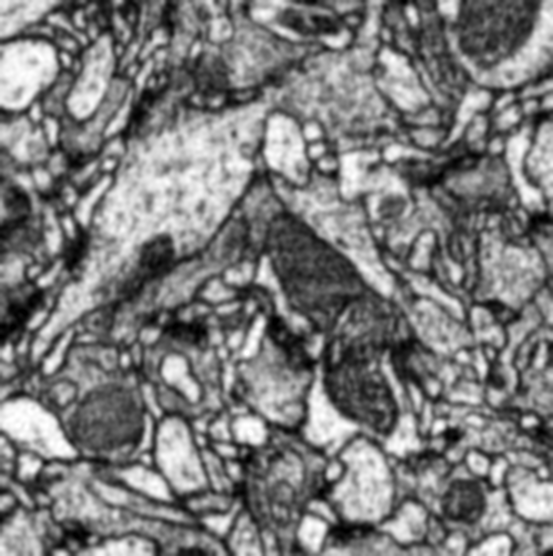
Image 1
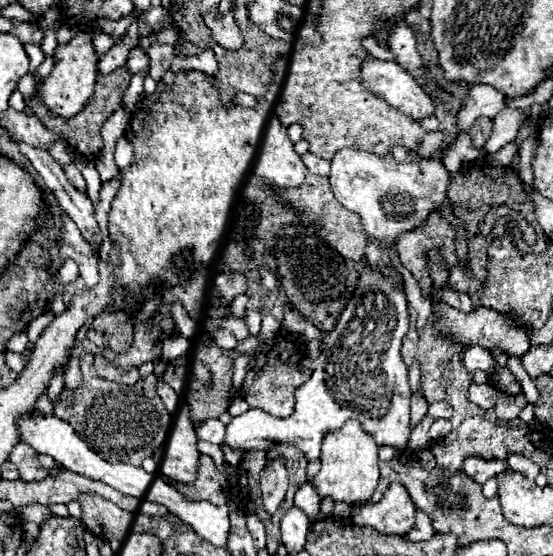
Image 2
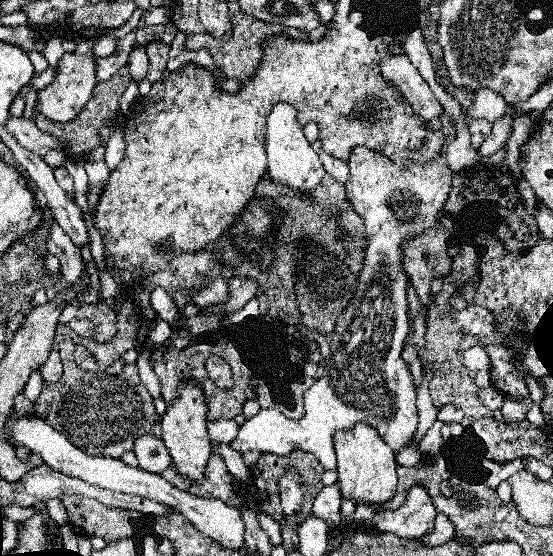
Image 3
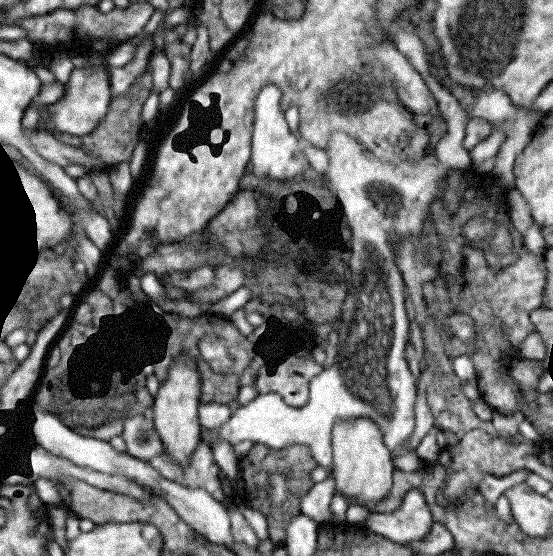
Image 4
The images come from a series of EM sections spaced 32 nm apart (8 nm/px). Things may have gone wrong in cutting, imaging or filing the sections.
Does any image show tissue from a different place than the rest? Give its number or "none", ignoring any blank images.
none

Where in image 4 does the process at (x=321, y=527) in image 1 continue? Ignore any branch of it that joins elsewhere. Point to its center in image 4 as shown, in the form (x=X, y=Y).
(x=300, y=546)

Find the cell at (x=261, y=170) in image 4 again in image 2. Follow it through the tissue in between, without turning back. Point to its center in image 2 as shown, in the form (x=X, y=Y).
(x=272, y=158)

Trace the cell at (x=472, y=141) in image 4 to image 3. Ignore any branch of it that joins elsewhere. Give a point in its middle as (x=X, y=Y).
(x=480, y=129)

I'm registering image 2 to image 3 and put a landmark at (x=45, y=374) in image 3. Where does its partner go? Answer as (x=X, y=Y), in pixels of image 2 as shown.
(x=67, y=385)

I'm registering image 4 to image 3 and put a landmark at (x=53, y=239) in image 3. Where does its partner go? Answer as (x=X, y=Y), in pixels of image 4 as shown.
(x=80, y=246)

